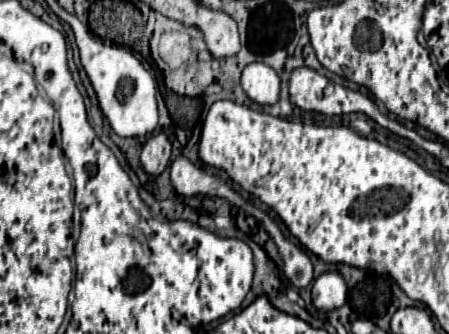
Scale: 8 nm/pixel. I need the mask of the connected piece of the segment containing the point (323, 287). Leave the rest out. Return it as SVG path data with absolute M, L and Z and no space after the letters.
M327 271L315 279L311 295L313 295L313 305L319 311L331 311L331 309L341 307L345 303L347 283L341 273Z

